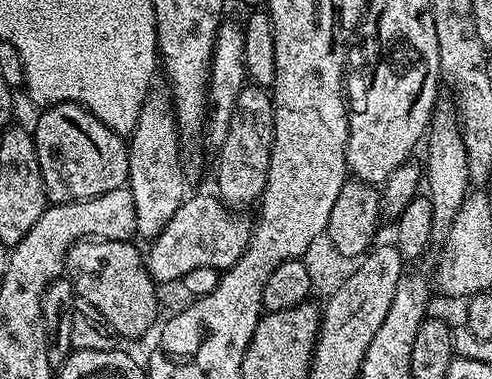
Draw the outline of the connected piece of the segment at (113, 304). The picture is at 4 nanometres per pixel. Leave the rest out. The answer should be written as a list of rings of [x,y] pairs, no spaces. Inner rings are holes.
[[[85,239],[68,250],[64,262],[67,279],[79,298],[90,301],[111,325],[117,336],[136,339],[156,323],[156,290],[158,284],[148,272],[145,256],[135,242]]]

